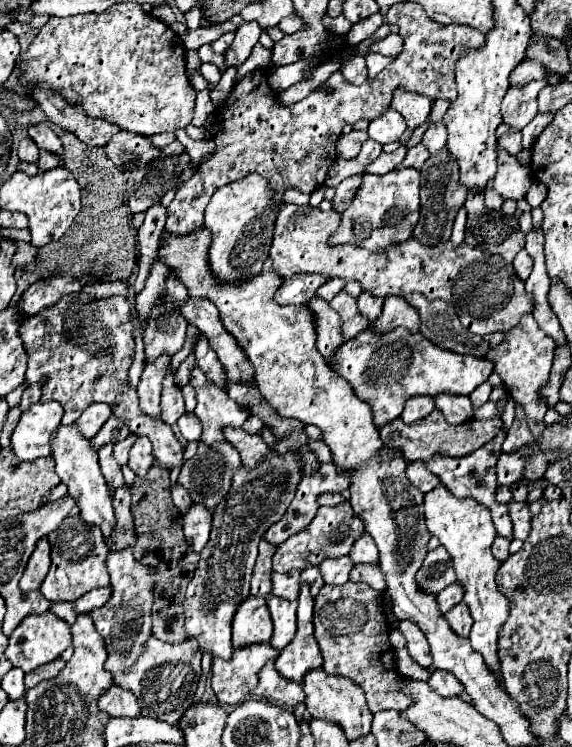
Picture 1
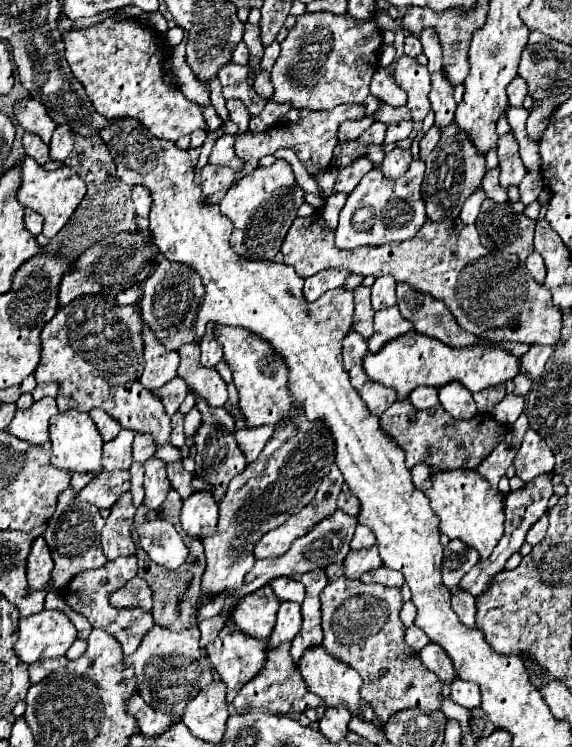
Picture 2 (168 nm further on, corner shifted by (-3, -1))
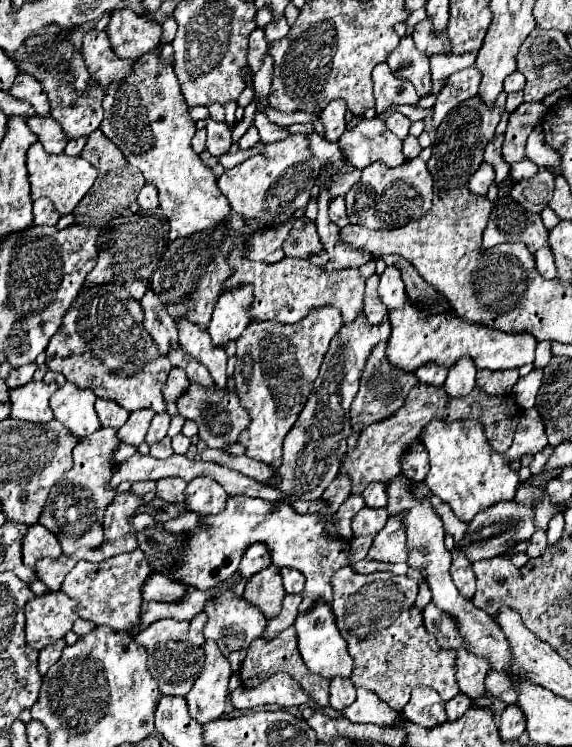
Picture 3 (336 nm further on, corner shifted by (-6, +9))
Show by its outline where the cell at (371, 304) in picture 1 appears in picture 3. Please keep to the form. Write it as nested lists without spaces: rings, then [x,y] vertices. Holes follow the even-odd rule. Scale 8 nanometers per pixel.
[[[395,266],[385,268],[379,284],[379,296],[389,310],[401,308],[401,304],[405,304],[405,284],[401,272]]]

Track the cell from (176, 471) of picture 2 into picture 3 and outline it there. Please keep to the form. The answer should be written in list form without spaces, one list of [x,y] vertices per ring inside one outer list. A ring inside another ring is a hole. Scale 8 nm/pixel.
[[[169,436],[151,446],[151,456],[153,456],[153,458],[163,460],[163,458],[169,458],[171,454],[173,454],[173,448],[171,448],[171,438],[169,438]]]

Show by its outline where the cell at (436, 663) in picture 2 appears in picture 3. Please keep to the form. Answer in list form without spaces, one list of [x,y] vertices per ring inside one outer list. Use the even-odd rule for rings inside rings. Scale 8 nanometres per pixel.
[[[455,650],[457,652],[457,682],[463,694],[467,694],[471,700],[487,696],[485,692],[485,676],[489,672],[489,662],[481,656],[469,654],[467,650]]]

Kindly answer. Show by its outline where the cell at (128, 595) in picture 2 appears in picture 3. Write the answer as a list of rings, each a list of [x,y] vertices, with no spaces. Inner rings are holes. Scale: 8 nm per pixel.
[[[151,574],[143,586],[143,600],[155,600],[155,602],[181,602],[185,596],[185,584],[177,584],[169,580],[163,574]]]

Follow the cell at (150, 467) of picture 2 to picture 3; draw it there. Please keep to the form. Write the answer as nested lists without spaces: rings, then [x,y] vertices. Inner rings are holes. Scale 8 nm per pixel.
[[[165,478],[165,480],[157,482],[157,496],[161,500],[165,500],[165,502],[179,504],[179,502],[185,502],[185,488],[187,488],[185,480],[181,480],[181,478]]]

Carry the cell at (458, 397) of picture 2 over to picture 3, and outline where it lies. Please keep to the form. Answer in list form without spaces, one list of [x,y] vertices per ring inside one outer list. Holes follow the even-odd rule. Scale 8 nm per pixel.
[[[463,356],[461,360],[457,360],[457,364],[453,364],[445,380],[445,390],[449,392],[449,396],[455,396],[455,398],[467,396],[475,388],[475,372],[477,368],[469,356]]]

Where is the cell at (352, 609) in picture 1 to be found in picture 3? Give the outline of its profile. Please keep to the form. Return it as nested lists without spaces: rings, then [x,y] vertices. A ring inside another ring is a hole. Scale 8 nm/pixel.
[[[345,566],[333,574],[333,612],[337,628],[347,642],[347,652],[355,660],[351,680],[357,688],[369,688],[395,712],[401,712],[409,702],[415,686],[429,686],[439,692],[443,700],[459,694],[455,680],[453,650],[445,650],[425,632],[423,610],[415,606],[419,580],[409,576],[395,576],[391,572],[357,574]]]

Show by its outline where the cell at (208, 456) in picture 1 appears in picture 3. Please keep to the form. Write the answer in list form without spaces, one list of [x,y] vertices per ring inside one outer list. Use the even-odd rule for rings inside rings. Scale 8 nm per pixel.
[[[189,382],[189,388],[177,398],[177,410],[183,418],[193,420],[199,426],[199,438],[209,446],[209,448],[219,448],[223,450],[225,444],[237,442],[237,436],[241,430],[249,426],[249,414],[247,410],[239,404],[237,392],[231,392],[229,388],[201,388],[197,382]]]

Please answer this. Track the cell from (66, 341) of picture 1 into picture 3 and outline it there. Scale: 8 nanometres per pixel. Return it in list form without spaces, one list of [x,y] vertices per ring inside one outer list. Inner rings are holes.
[[[95,284],[81,292],[45,352],[49,370],[61,372],[67,382],[93,388],[95,396],[113,400],[129,412],[137,408],[165,412],[161,386],[173,366],[167,356],[159,354],[157,344],[145,332],[141,306],[125,286]]]

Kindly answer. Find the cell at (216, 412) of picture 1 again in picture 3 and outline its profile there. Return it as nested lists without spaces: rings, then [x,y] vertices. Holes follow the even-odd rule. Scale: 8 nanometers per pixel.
[[[179,320],[179,344],[185,348],[187,354],[195,356],[213,376],[215,384],[225,388],[227,386],[227,352],[223,346],[215,346],[211,342],[211,336],[205,328],[189,322],[189,320]]]

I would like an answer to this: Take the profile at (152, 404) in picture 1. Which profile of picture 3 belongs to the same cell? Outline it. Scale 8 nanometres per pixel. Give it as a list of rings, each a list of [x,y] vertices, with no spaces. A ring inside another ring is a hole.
[[[147,290],[143,300],[141,300],[141,308],[143,308],[143,324],[147,328],[147,332],[153,336],[153,340],[159,346],[161,354],[167,354],[171,348],[177,348],[177,326],[175,320],[167,314],[165,306],[161,304],[159,296],[153,290]]]

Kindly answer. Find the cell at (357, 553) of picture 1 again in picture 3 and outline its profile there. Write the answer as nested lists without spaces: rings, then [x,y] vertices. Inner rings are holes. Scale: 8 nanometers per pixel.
[[[365,508],[359,510],[351,522],[353,536],[369,536],[379,532],[389,520],[389,512],[385,508]]]

